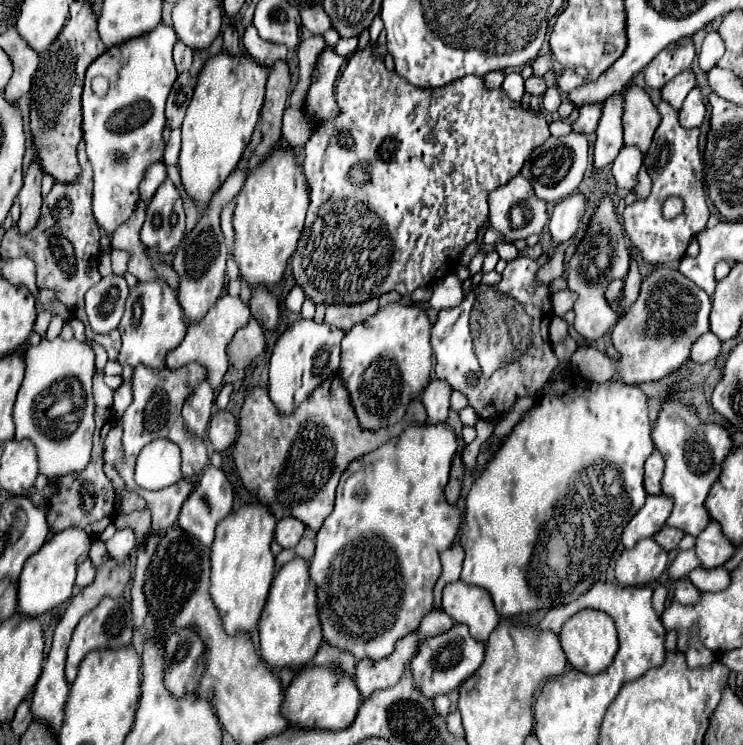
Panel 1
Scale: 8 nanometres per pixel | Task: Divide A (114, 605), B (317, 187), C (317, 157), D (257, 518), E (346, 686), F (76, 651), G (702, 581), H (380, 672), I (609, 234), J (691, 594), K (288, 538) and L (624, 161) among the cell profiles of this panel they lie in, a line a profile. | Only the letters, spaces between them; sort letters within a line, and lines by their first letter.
A F
B C
D
E
G
H
I
J
K
L

